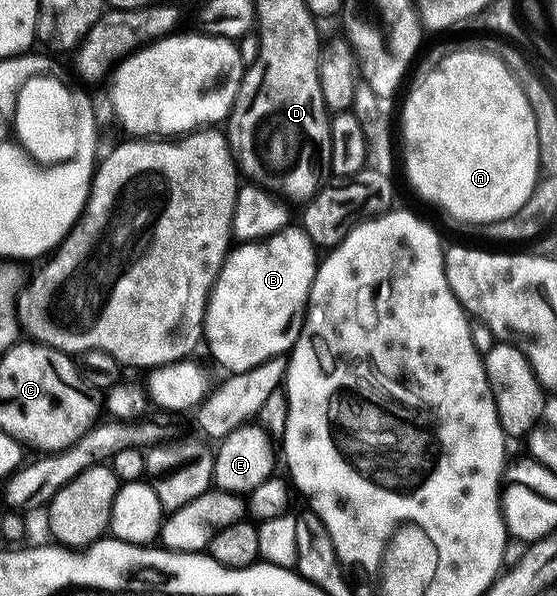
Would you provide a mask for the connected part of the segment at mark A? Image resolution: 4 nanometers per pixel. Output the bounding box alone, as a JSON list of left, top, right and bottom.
[402,48,540,224]

